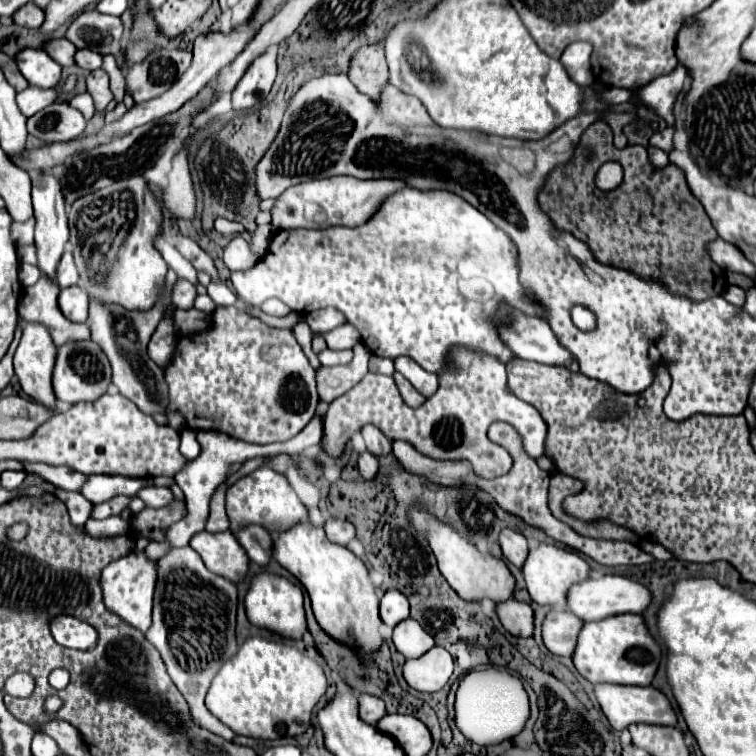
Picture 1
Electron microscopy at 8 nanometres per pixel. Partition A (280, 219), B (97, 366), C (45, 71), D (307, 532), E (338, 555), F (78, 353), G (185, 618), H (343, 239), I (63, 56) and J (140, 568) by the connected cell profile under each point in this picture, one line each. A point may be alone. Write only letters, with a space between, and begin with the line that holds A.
A
B F
C
D E
G
H
I
J

